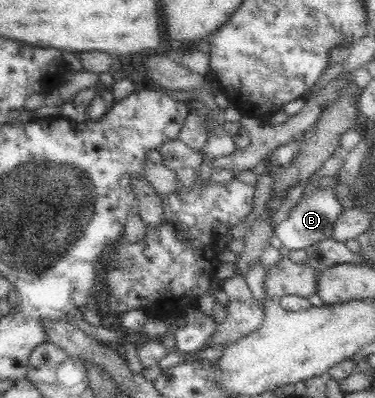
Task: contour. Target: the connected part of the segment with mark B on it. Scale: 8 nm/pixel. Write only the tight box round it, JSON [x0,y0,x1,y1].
[275,182,344,251]

